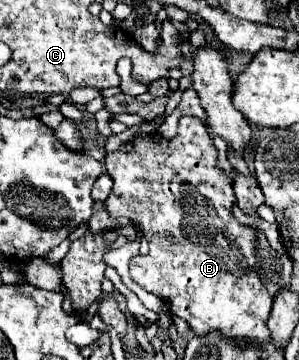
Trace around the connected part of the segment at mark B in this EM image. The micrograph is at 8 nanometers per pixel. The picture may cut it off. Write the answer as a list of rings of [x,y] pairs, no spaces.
[[[181,117],[177,135],[165,139],[163,135],[145,133],[129,139],[117,151],[105,155],[105,169],[113,179],[111,195],[105,199],[105,207],[111,217],[129,217],[149,241],[149,253],[145,257],[131,259],[131,277],[145,291],[171,301],[171,309],[177,317],[185,319],[197,333],[221,331],[227,337],[245,343],[269,343],[267,317],[273,305],[271,295],[255,273],[255,233],[251,227],[237,223],[231,215],[235,201],[231,179],[215,169],[217,149],[197,117]]]

